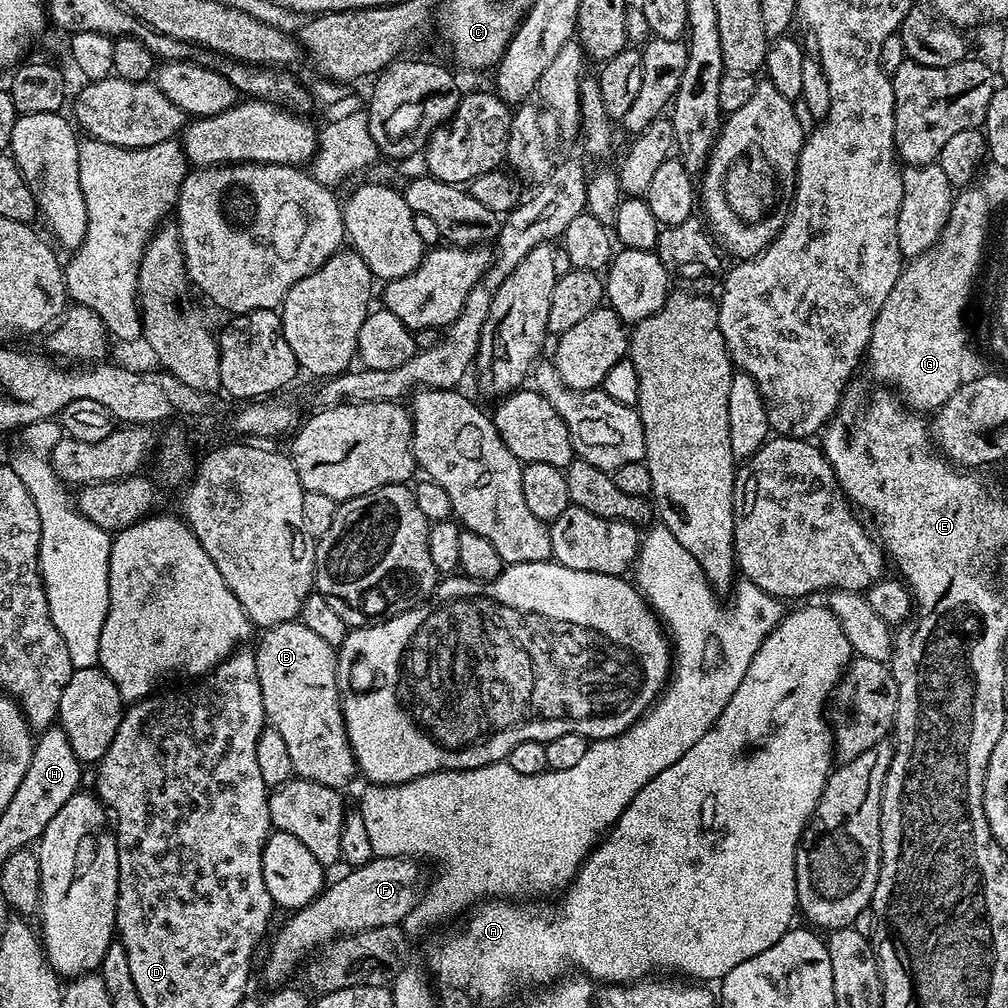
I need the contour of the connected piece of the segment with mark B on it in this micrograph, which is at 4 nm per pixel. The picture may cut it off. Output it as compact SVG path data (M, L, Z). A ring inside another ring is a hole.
M299 619L287 620L263 629L260 645L255 645L256 665L258 666L258 686L262 686L262 706L265 721L286 742L290 753L293 773L301 780L318 782L337 790L357 779L358 769L352 747L346 734L344 715L340 709L340 683L336 677L337 649L318 638L314 630L309 630Z

